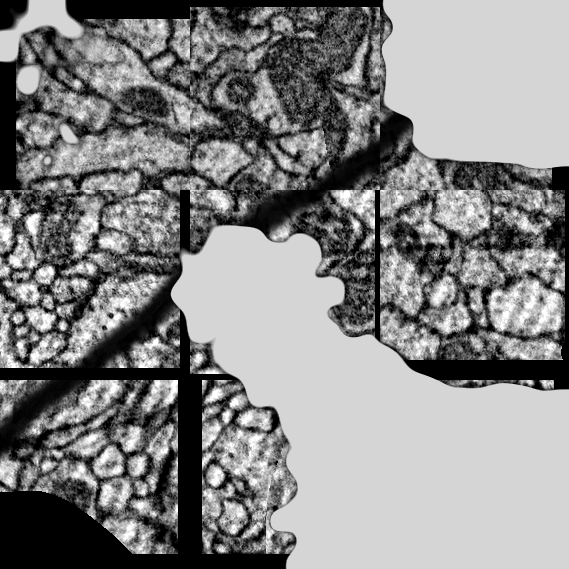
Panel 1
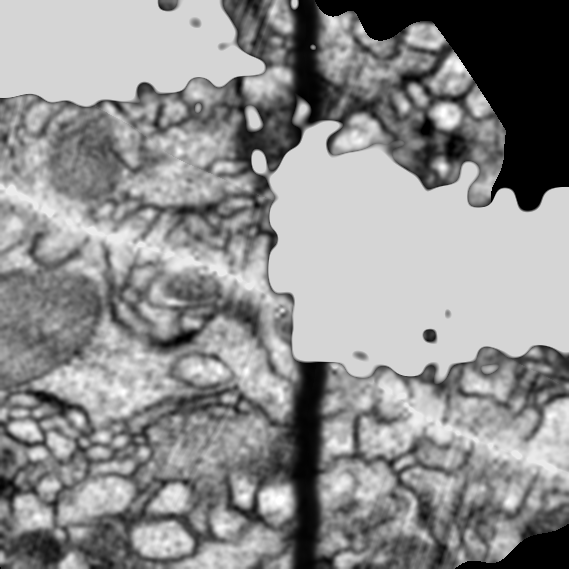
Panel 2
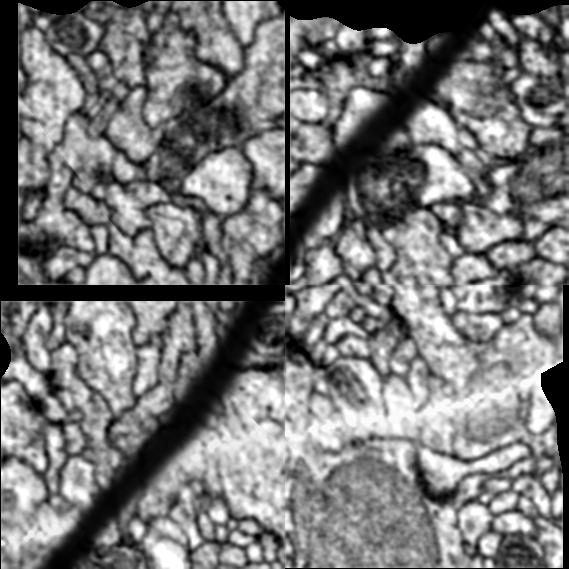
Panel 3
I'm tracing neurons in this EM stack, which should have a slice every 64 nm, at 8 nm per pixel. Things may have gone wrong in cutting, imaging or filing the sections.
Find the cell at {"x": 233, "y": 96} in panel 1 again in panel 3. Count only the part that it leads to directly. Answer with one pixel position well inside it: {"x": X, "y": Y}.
{"x": 100, "y": 329}

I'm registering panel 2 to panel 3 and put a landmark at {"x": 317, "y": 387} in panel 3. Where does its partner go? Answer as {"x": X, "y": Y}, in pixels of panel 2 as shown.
{"x": 209, "y": 313}

